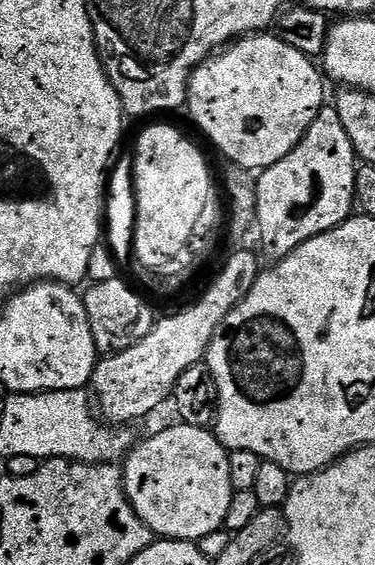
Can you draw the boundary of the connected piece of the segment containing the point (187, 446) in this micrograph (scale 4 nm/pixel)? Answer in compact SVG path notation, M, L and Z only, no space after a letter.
M175 424L157 432L145 442L137 441L122 462L124 491L134 512L161 539L176 538L180 542L199 543L202 536L221 529L230 509L234 493L230 484L229 451L216 439L211 429Z

